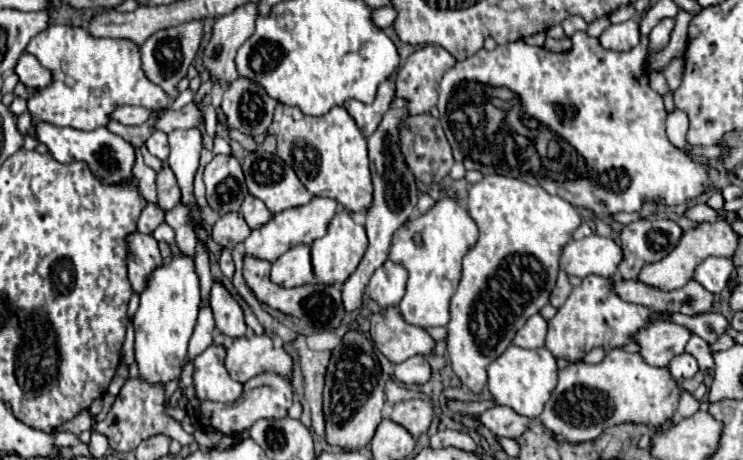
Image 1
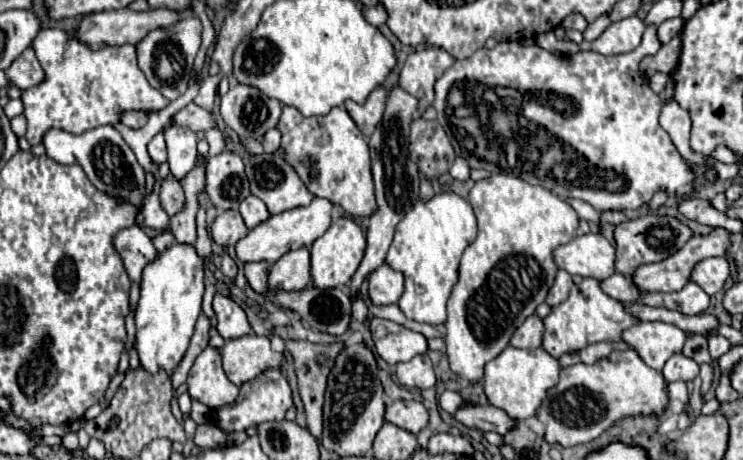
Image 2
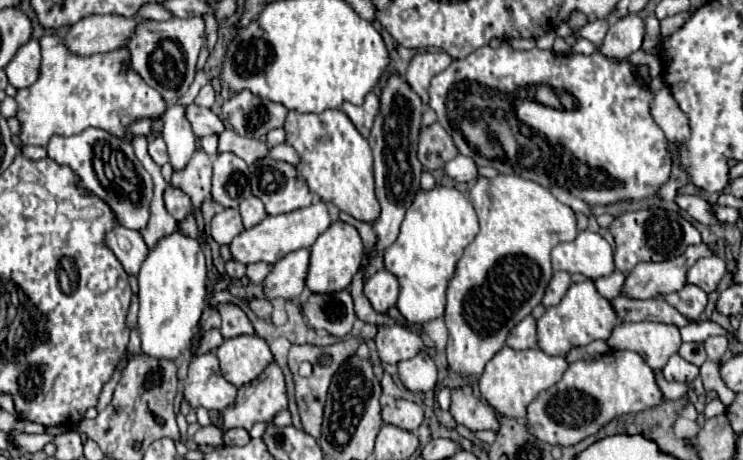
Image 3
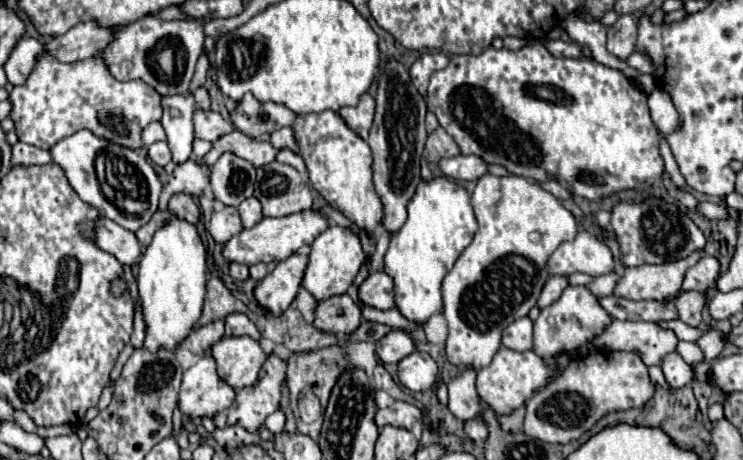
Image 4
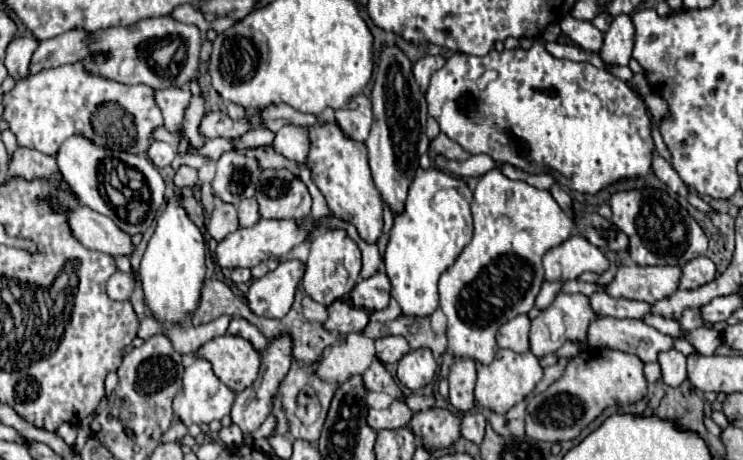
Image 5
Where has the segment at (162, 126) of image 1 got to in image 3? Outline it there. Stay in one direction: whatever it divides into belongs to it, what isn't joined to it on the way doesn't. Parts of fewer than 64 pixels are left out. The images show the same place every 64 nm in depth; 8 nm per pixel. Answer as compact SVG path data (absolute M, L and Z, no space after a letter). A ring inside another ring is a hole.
M190 104L188 106L188 120L190 120L192 130L198 138L218 136L224 132L224 122L220 120L220 116L216 116L208 108L200 108L196 104Z

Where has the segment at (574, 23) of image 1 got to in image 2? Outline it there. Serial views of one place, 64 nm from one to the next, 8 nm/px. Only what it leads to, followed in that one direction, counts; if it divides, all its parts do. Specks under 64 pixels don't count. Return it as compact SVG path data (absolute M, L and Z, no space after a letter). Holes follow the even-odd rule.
M570 14L570 16L566 16L564 18L564 22L562 22L562 26L564 28L574 28L574 30L580 30L580 32L584 32L584 28L586 28L586 20L584 20L584 16L582 14Z

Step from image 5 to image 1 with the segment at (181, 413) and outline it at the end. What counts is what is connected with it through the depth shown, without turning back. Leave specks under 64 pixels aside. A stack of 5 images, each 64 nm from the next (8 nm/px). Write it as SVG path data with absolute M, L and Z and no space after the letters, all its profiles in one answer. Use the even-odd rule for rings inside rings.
M208 346L194 360L194 392L198 400L234 402L242 394L242 384L234 382L224 368L224 346Z

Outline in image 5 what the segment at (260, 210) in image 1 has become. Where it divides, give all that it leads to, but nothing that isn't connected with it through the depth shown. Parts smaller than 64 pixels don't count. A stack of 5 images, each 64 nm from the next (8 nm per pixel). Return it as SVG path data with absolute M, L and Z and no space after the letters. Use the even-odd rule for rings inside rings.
M254 198L242 200L242 202L238 204L238 220L240 220L240 226L254 226L254 224L260 220L258 204L256 204Z

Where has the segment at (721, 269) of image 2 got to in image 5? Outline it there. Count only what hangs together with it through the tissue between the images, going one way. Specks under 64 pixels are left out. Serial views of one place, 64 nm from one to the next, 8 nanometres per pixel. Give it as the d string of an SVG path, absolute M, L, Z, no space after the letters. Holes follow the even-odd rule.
M700 256L682 266L682 276L680 276L680 288L682 290L692 290L698 288L706 282L712 282L716 278L716 266L710 258Z

